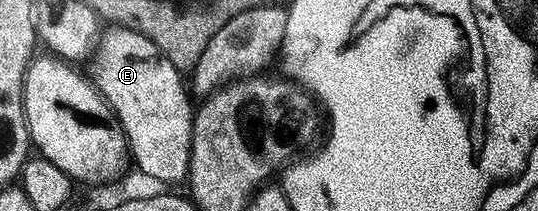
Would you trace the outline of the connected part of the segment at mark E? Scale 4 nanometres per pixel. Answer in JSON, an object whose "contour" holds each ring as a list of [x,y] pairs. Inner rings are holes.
{"contour":[[[111,26],[102,31],[101,41],[97,47],[98,58],[100,66],[95,70],[94,85],[115,113],[115,118],[123,127],[123,133],[127,135],[129,154],[134,165],[136,162],[141,173],[148,174],[159,182],[183,182],[188,177],[190,168],[193,117],[193,102],[191,106],[190,100],[187,99],[189,90],[185,85],[184,75],[160,53],[153,40],[137,30],[130,30],[124,26]]]}

